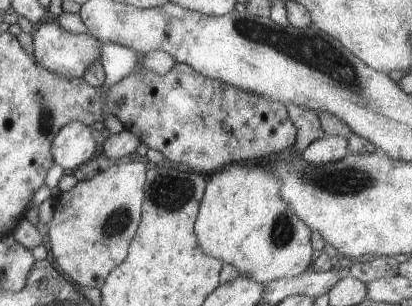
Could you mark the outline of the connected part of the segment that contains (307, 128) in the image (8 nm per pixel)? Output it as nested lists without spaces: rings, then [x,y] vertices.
[[[284,103],[284,105],[297,128],[293,151],[301,153],[312,141],[325,137],[319,118],[314,111],[309,111],[305,107],[297,107],[295,103]]]

